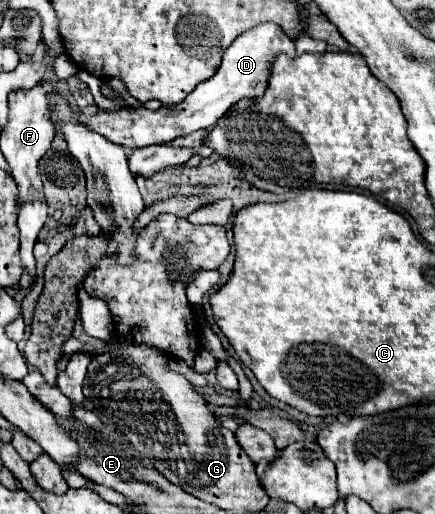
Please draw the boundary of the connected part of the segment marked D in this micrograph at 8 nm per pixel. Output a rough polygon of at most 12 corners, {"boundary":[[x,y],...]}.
{"boundary":[[262,23],[180,105],[104,111],[86,127],[138,149],[210,129],[264,95],[272,59],[296,43]]}

